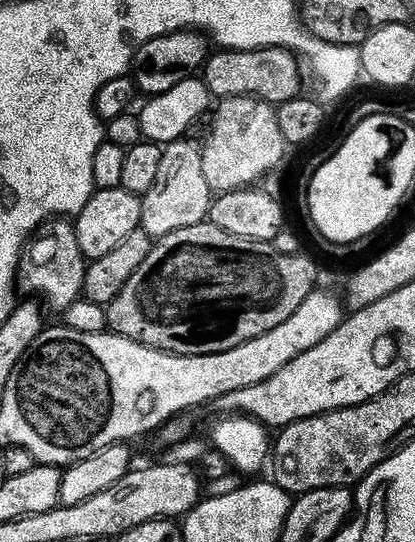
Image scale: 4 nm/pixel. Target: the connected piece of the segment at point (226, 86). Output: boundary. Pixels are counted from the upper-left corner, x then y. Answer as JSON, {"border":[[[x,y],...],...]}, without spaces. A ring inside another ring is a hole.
{"border":[[[256,47],[255,49],[217,49],[206,58],[203,78],[210,96],[218,100],[253,95],[256,99],[265,99],[268,103],[279,104],[293,99],[299,94],[297,87],[298,56],[288,47]]]}

